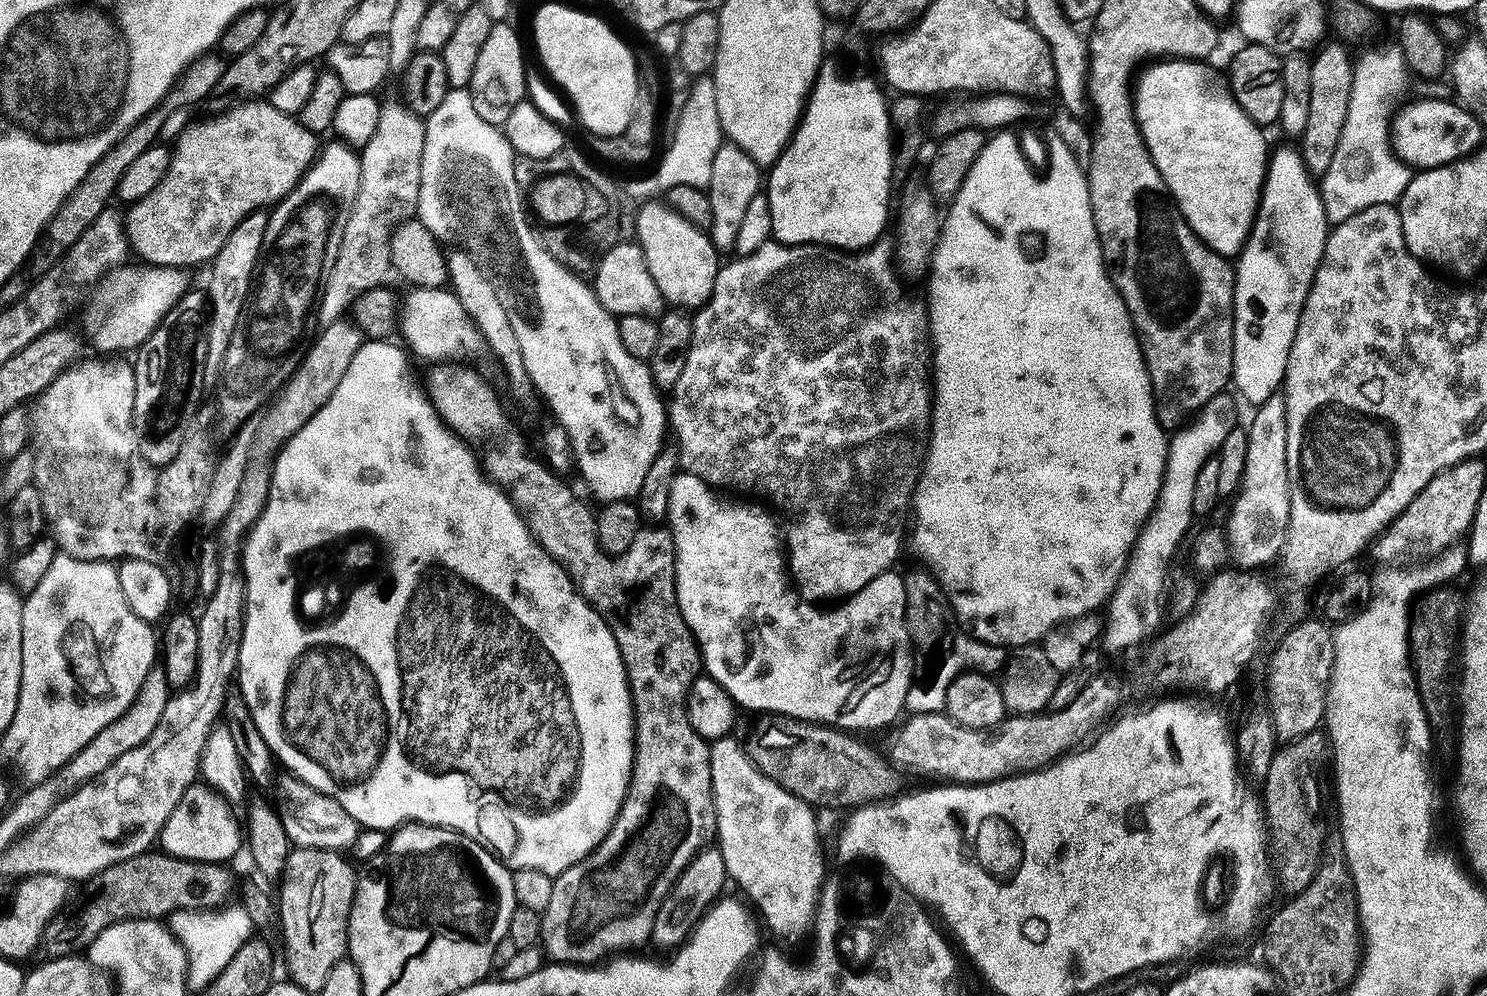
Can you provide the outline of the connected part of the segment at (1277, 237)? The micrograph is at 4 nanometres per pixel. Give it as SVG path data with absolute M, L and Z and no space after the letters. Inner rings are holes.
M1280 148L1269 157L1267 180L1255 226L1236 262L1235 352L1233 387L1251 405L1264 405L1282 389L1289 366L1290 350L1297 337L1298 323L1313 280L1325 254L1330 225L1324 200L1315 179L1305 170L1303 158L1295 148Z

